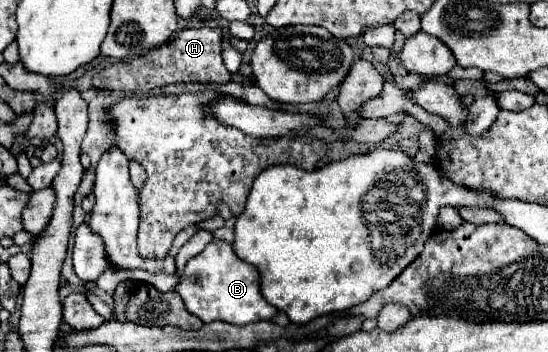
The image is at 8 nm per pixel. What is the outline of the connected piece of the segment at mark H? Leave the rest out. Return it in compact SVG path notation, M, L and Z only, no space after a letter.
M213 18L201 20L201 28L185 26L171 42L149 50L145 56L131 62L115 62L99 70L93 78L93 88L109 88L125 94L149 94L153 88L185 82L229 82L231 74L221 58L221 26Z

